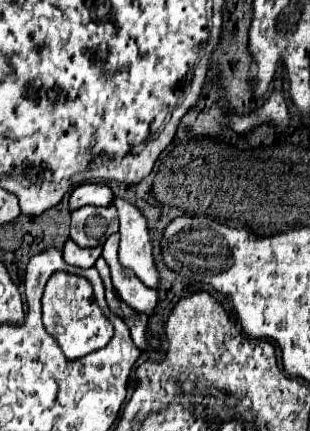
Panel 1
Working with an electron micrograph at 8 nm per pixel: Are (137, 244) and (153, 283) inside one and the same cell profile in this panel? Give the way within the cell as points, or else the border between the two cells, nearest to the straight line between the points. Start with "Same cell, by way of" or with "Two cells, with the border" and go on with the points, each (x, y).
Same cell, by way of (131, 257)

